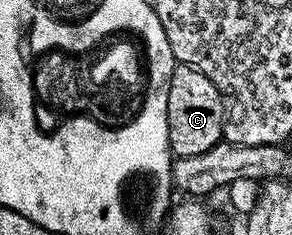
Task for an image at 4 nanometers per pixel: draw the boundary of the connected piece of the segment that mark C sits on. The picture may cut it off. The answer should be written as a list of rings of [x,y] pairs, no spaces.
[[[183,65],[173,66],[168,100],[168,144],[176,157],[194,157],[214,149],[224,139],[224,102],[218,89],[198,69]]]

